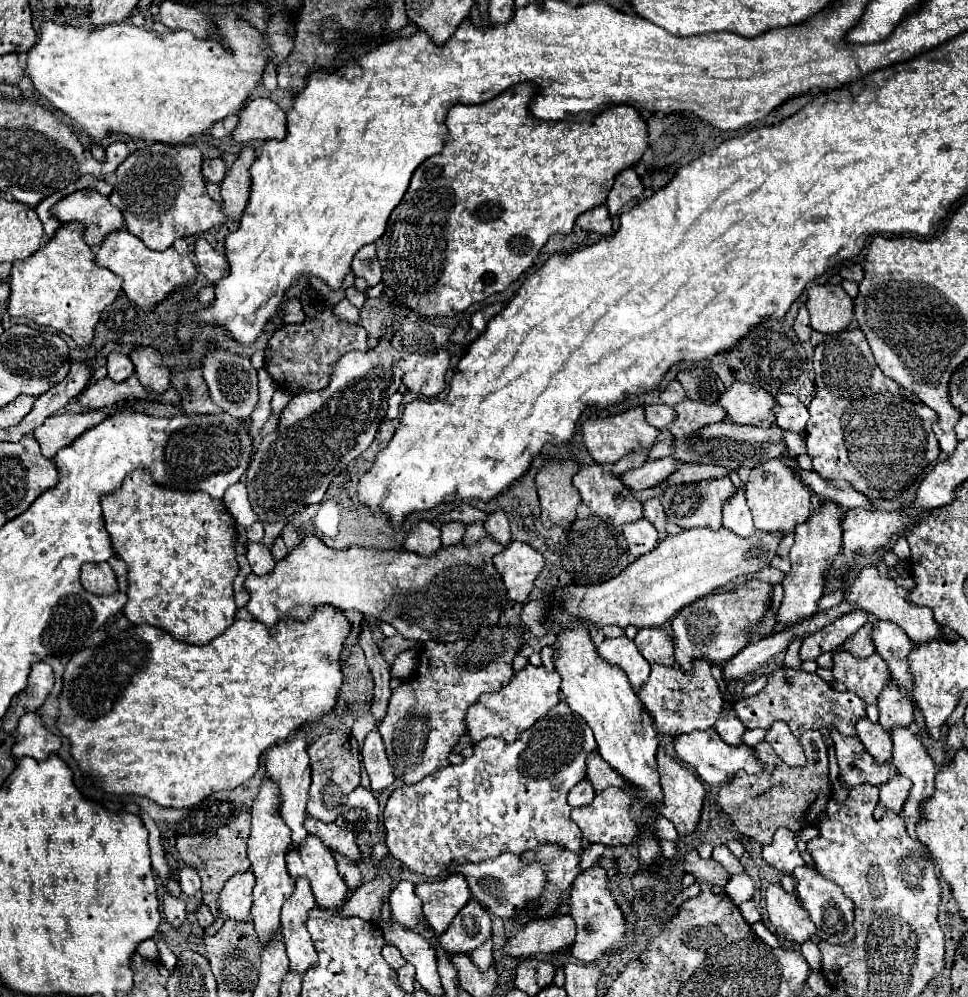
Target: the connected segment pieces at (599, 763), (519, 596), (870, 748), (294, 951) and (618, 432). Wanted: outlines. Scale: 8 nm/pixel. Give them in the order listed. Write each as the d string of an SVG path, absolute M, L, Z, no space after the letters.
M591 752L587 756L587 780L591 782L595 792L603 792L605 788L631 788L631 784L627 780L623 780L623 776L619 776L597 752Z
M511 542L501 554L493 558L493 564L507 588L507 598L525 602L533 590L537 574L545 566L545 558L529 544Z
M863 718L857 722L857 736L863 742L863 746L867 748L867 752L879 760L879 764L889 762L891 760L891 736L889 732L885 732L879 724L869 722L869 718Z
M299 878L295 884L295 892L281 908L281 932L291 962L289 970L297 974L307 972L307 968L311 968L311 964L315 964L317 960L313 940L305 928L311 908L315 908L315 896L311 892L309 880Z
M633 406L621 414L607 416L607 418L591 416L581 424L581 432L583 432L583 442L597 464L615 464L619 458L623 458L633 450L641 450L641 448L649 450L655 444L655 438L659 434L657 428L651 428L645 422L641 406Z

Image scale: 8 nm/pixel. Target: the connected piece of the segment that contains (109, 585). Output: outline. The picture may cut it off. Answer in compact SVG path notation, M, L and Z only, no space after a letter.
M107 562L97 564L83 564L81 566L81 584L91 594L113 594L117 592L117 580L115 572Z

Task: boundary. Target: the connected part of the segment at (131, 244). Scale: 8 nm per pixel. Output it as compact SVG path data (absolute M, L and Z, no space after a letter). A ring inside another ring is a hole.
M127 230L113 232L113 236L109 236L99 246L95 262L99 266L109 268L113 274L121 276L123 278L123 292L127 294L127 298L131 302L135 302L145 312L153 312L159 302L163 302L167 296L171 296L181 286L191 286L197 276L197 270L187 254L179 254L173 246L163 252L149 250L143 244L143 240L139 240L137 236L133 236Z

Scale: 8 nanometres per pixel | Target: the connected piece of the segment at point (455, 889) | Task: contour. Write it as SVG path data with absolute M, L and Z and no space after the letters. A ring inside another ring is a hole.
M459 874L435 882L421 882L415 886L415 894L423 900L423 914L437 934L443 934L457 912L471 900L467 882Z

